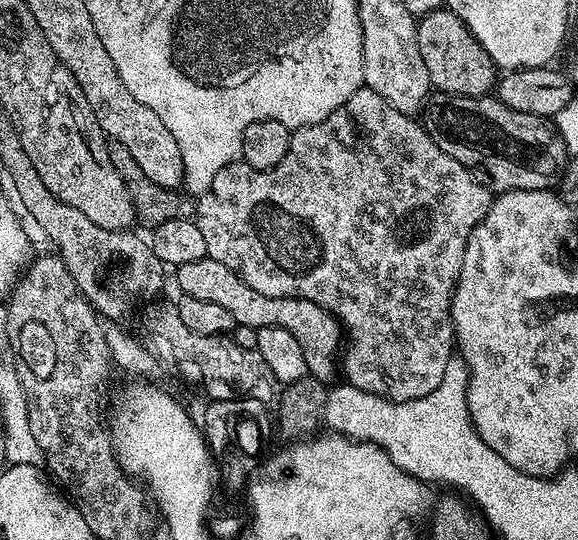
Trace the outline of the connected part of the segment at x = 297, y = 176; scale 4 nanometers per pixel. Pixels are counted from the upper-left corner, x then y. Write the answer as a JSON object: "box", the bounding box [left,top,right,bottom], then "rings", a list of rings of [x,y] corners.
{"box":[193,87,492,401],"rings":[[[364,87],[358,89],[345,104],[339,105],[337,111],[333,111],[325,119],[321,119],[321,123],[313,123],[294,130],[289,143],[289,151],[285,155],[285,159],[281,159],[281,163],[276,169],[254,169],[248,165],[236,163],[226,165],[221,171],[217,171],[217,179],[213,179],[213,183],[209,183],[209,191],[198,194],[199,206],[196,207],[195,213],[193,212],[193,220],[197,223],[197,227],[201,227],[201,236],[205,239],[207,256],[225,263],[225,267],[229,267],[242,281],[249,283],[249,287],[253,287],[253,291],[261,291],[261,295],[269,295],[270,297],[309,299],[313,303],[317,303],[322,309],[328,309],[334,317],[338,317],[340,326],[346,332],[347,329],[351,332],[351,342],[348,345],[346,342],[341,353],[341,373],[347,376],[344,377],[346,384],[357,387],[361,391],[369,391],[373,395],[381,395],[390,401],[416,401],[433,392],[437,383],[441,383],[441,379],[445,379],[445,367],[453,356],[453,346],[455,345],[455,328],[451,322],[451,300],[455,294],[455,285],[459,282],[461,267],[465,259],[465,247],[469,243],[469,237],[477,225],[481,223],[481,219],[485,219],[492,200],[491,190],[486,189],[465,167],[461,167],[461,163],[457,163],[457,159],[453,159],[453,155],[445,155],[445,151],[441,151],[441,147],[437,147],[437,143],[433,143],[433,139],[429,139],[429,135],[424,131],[422,124],[414,116],[397,111],[397,107],[393,107],[385,99],[381,99],[381,95],[377,95],[377,91]]]}

